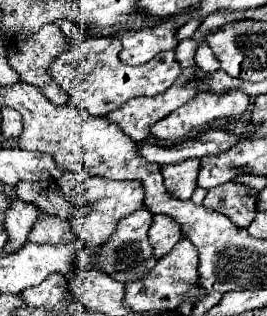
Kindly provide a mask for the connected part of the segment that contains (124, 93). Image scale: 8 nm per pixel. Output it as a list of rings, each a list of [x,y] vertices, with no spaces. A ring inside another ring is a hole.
[[[58,20],[54,22],[64,38],[70,44],[70,50],[58,54],[52,64],[48,66],[48,74],[56,80],[56,84],[68,92],[70,100],[68,106],[86,110],[92,116],[106,116],[108,112],[116,110],[130,98],[138,96],[156,96],[162,94],[166,88],[172,86],[174,78],[180,74],[180,64],[176,62],[174,50],[160,52],[156,58],[142,66],[126,66],[120,62],[118,52],[122,50],[120,38],[92,38],[80,26],[74,28],[72,22]],[[80,32],[80,34],[76,34]]]

